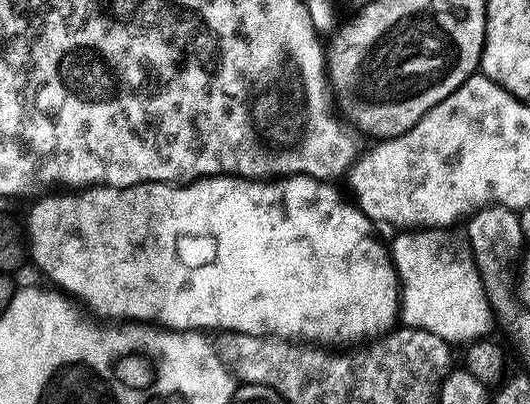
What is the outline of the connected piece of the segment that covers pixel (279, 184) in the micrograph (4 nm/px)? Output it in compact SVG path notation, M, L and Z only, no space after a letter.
M214 175L214 176L211 176L211 177L205 177L205 178L202 178L202 179L194 179L194 180L191 180L191 181L189 181L189 182L187 182L187 183L185 183L185 184L183 184L183 185L177 185L177 184L174 184L174 183L139 183L139 184L138 184L138 185L134 185L134 186L133 186L133 187L90 187L90 188L87 188L87 189L84 189L84 190L81 190L81 191L80 191L80 192L79 192L79 193L48 193L48 194L45 194L45 195L48 195L48 196L46 196L46 197L45 197L45 199L40 199L40 200L38 200L38 201L37 201L37 203L36 203L36 204L34 204L34 205L33 205L33 207L32 207L32 208L30 208L30 209L29 209L29 211L28 211L28 233L29 233L29 235L30 235L30 236L31 236L31 237L32 237L32 247L31 247L31 243L30 243L30 259L33 259L33 261L34 261L34 262L36 262L36 263L37 263L37 265L38 265L38 266L40 266L40 267L41 267L41 269L42 269L42 270L44 270L44 271L45 271L45 273L46 273L46 274L48 274L48 275L49 275L49 277L50 277L50 278L52 278L52 279L53 279L53 281L54 281L54 282L56 282L56 283L57 283L57 284L56 284L56 283L53 283L53 284L55 284L55 286L56 286L56 287L57 287L57 288L59 288L59 290L60 290L60 291L61 291L61 292L64 292L64 293L67 293L67 294L68 294L68 295L69 295L69 296L72 296L72 297L77 297L77 296L76 296L76 295L78 295L78 296L80 296L80 297L82 297L82 298L84 298L84 299L85 299L85 301L86 301L86 302L88 302L88 303L89 303L89 305L90 305L90 306L92 306L92 307L97 307L97 309L98 309L98 310L100 310L100 311L101 311L101 313L102 313L102 314L104 314L104 315L110 315L110 316L112 316L112 317L124 317L124 318L126 318L126 319L123 319L123 320L126 320L126 321L151 321L151 322L152 322L152 323L153 323L153 324L156 324L156 325L159 325L159 326L160 326L160 327L161 327L161 328L164 328L164 329L171 329L171 330L174 330L174 331L190 331L190 332L195 332L195 331L196 331L196 330L197 330L197 329L204 329L204 328L200 328L200 327L216 327L216 328L215 328L215 330L216 330L216 331L217 331L217 332L222 332L222 331L237 331L237 332L238 332L238 333L242 333L242 334L243 334L243 335L267 335L267 336L269 336L269 337L275 337L275 338L277 338L277 339L283 339L283 340L285 340L285 341L303 341L303 342L304 342L304 343L305 343L305 344L308 344L308 345L330 345L330 344L326 344L326 343L356 343L356 342L358 342L358 341L359 341L359 339L368 339L368 340L367 340L367 341L376 341L376 340L379 340L379 339L380 339L380 338L381 338L381 337L384 337L384 336L386 336L386 335L388 335L388 334L389 334L389 332L391 332L391 331L392 331L392 330L393 330L393 328L395 328L395 327L396 327L396 326L397 326L397 324L395 324L395 323L398 323L398 316L399 316L399 314L400 314L400 295L401 295L401 292L402 292L402 290L401 290L401 286L400 286L400 280L399 280L399 278L398 278L398 267L397 267L397 264L396 264L396 263L395 263L395 262L394 262L394 260L393 260L393 258L392 258L392 256L391 256L391 254L390 254L390 251L389 251L389 248L388 248L388 247L387 247L387 246L386 246L386 247L385 247L385 248L384 248L384 247L383 247L383 245L382 245L382 244L380 244L380 239L379 239L379 237L378 237L378 236L376 236L376 235L375 235L375 233L374 233L374 232L372 232L372 230L374 230L374 224L373 224L373 222L372 222L372 220L371 220L371 219L368 219L368 218L367 218L367 217L366 217L366 213L362 213L362 212L361 212L361 211L360 211L360 209L359 209L359 207L357 207L357 206L356 206L356 204L355 204L355 202L352 202L352 201L349 201L349 200L348 200L348 199L347 199L347 198L346 198L346 195L345 195L345 199L346 199L346 200L344 200L344 195L343 195L343 193L342 193L342 192L340 192L340 191L339 191L339 189L338 189L338 188L336 188L336 185L333 185L333 184L332 184L332 183L331 183L331 182L329 182L329 180L327 180L327 179L315 179L315 177L313 177L313 176L312 176L312 175L289 175L289 176L287 176L287 177L276 177L276 178L273 178L273 179L272 179L272 180L271 180L271 181L265 181L265 180L262 180L262 179L245 179L245 178L243 178L243 177L237 177L237 176L235 176L235 175Z

